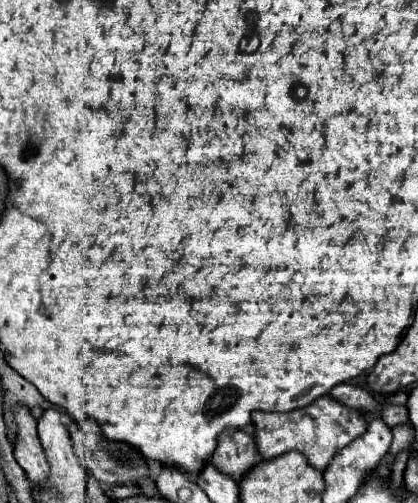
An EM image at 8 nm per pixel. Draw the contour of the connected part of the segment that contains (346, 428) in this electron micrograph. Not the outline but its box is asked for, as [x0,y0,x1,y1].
[252,395,366,471]

